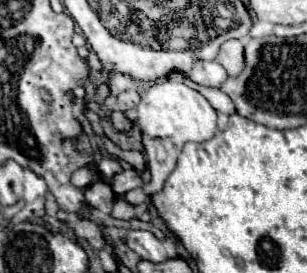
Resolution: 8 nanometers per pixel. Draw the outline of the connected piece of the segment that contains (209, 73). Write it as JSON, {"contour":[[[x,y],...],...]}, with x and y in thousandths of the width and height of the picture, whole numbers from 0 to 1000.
{"contour":[[[642,223],[616,282],[622,297],[674,319],[720,319],[720,304],[739,289],[739,260],[707,223]]]}

